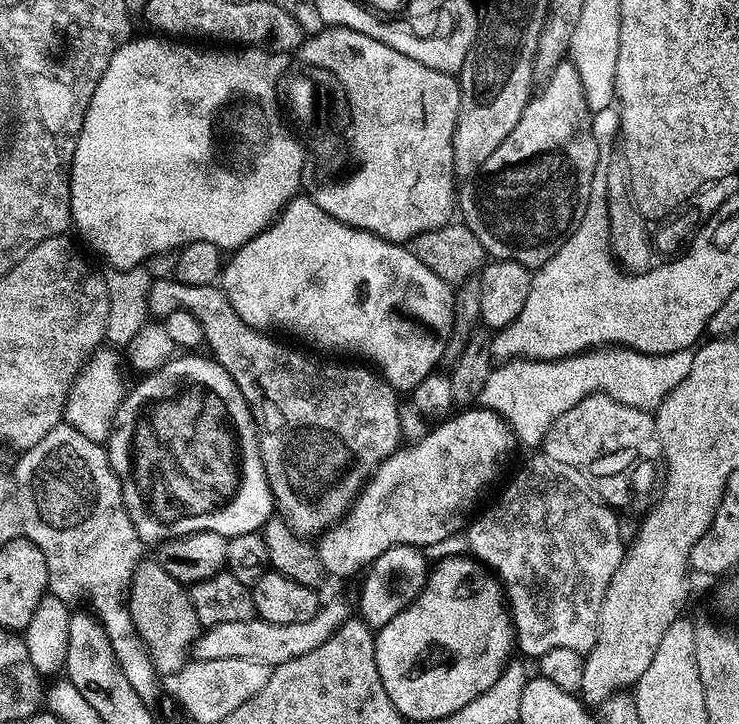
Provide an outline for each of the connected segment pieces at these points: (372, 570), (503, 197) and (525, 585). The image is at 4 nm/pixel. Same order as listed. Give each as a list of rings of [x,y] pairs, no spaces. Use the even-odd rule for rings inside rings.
[[[396,544],[390,550],[386,550],[373,564],[369,564],[363,573],[364,585],[360,588],[359,619],[373,630],[386,626],[386,622],[390,622],[394,614],[415,602],[416,595],[424,589],[424,581],[428,579],[429,571],[429,561],[417,545]]]
[[[563,62],[557,66],[552,76],[547,77],[546,83],[548,85],[540,94],[538,92],[529,99],[528,105],[522,110],[522,118],[518,118],[518,126],[514,126],[514,130],[506,134],[506,142],[502,142],[502,146],[498,146],[498,150],[494,150],[494,154],[490,154],[490,158],[482,162],[475,176],[463,181],[464,188],[462,184],[458,192],[458,212],[459,215],[460,212],[464,215],[461,216],[462,222],[472,231],[474,238],[482,242],[485,253],[497,260],[513,260],[526,266],[529,270],[538,269],[550,258],[554,258],[554,254],[558,254],[560,247],[567,242],[570,234],[574,234],[574,230],[582,222],[582,214],[586,214],[586,202],[590,198],[590,182],[594,182],[594,166],[598,166],[598,142],[594,142],[594,130],[592,129],[594,113],[588,109],[578,72],[574,70],[571,62]]]
[[[543,454],[529,456],[532,457],[521,466],[520,473],[505,486],[500,501],[467,525],[468,552],[498,577],[512,614],[519,651],[521,648],[533,658],[559,648],[587,654],[596,645],[602,598],[606,598],[614,570],[624,561],[626,540],[620,537],[617,513],[597,496],[588,479],[578,474],[574,466]]]

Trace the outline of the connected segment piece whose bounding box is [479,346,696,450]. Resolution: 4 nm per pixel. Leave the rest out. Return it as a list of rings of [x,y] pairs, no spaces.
[[[600,346],[595,350],[578,352],[575,356],[561,356],[559,360],[534,360],[531,358],[513,358],[503,361],[499,366],[493,367],[492,373],[486,378],[486,386],[482,386],[479,403],[490,411],[503,416],[505,422],[512,427],[517,441],[524,444],[528,450],[536,450],[543,445],[550,426],[566,410],[574,410],[578,402],[587,396],[609,396],[626,406],[634,406],[643,412],[655,413],[660,403],[668,396],[670,390],[686,378],[690,366],[694,362],[696,348],[671,352],[665,356],[652,356],[646,352],[636,352],[633,348],[625,346]]]

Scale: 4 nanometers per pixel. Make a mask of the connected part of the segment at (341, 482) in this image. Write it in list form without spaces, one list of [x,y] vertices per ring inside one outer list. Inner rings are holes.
[[[174,278],[167,280],[153,280],[148,287],[148,314],[152,318],[163,318],[172,312],[189,312],[194,314],[194,318],[198,318],[198,322],[202,326],[202,334],[204,335],[204,344],[207,351],[211,353],[214,359],[219,362],[226,370],[226,374],[230,374],[230,378],[234,378],[234,382],[238,386],[238,390],[242,390],[242,394],[248,403],[248,409],[252,411],[252,419],[256,421],[258,429],[258,439],[260,441],[260,457],[264,463],[266,470],[266,478],[268,485],[272,491],[272,498],[275,507],[278,509],[279,515],[283,516],[299,536],[305,538],[311,537],[311,532],[315,534],[323,533],[332,527],[347,513],[352,506],[352,501],[356,499],[360,489],[364,486],[368,477],[376,471],[376,467],[383,462],[391,452],[395,452],[401,447],[402,437],[400,435],[400,406],[401,401],[398,399],[398,393],[395,388],[389,386],[385,382],[383,376],[377,374],[371,367],[360,366],[364,368],[339,368],[336,364],[328,364],[325,368],[319,368],[314,361],[308,356],[303,356],[300,352],[295,352],[292,348],[287,348],[284,344],[279,344],[271,335],[265,334],[257,329],[251,328],[246,322],[242,322],[242,318],[238,318],[238,314],[234,310],[234,306],[230,306],[228,295],[224,292],[223,287],[216,284],[207,284],[206,286],[186,286],[182,282],[178,282]]]

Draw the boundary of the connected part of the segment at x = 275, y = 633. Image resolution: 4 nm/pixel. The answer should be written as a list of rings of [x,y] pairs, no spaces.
[[[332,600],[321,603],[314,618],[306,618],[306,622],[290,622],[275,624],[259,618],[246,622],[222,622],[222,626],[214,626],[201,631],[192,645],[191,655],[198,660],[210,658],[246,658],[259,664],[275,666],[282,662],[290,662],[290,658],[298,658],[298,654],[307,654],[317,646],[322,646],[338,626],[342,626],[350,618],[348,604],[344,600]]]

